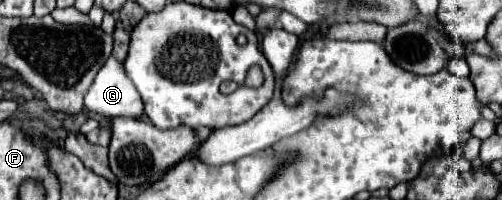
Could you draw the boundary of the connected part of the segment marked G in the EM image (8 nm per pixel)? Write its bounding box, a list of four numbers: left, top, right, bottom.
[83,58,143,116]

